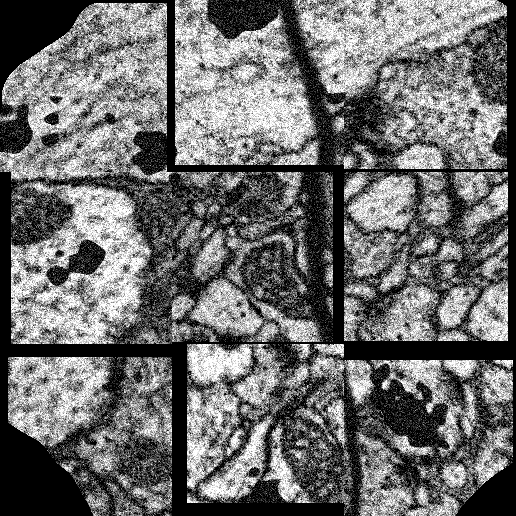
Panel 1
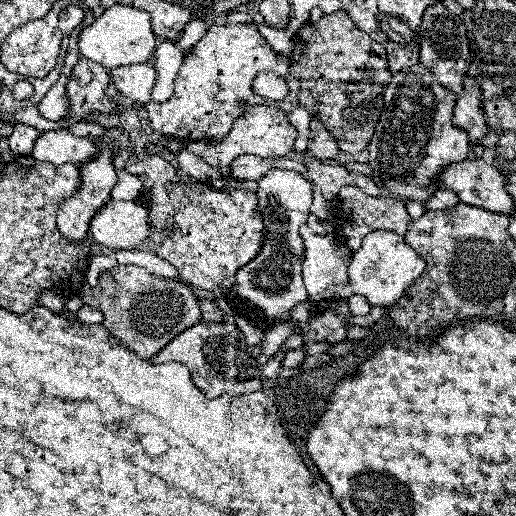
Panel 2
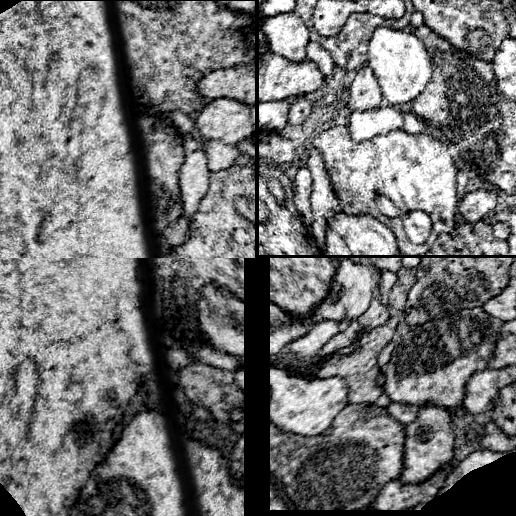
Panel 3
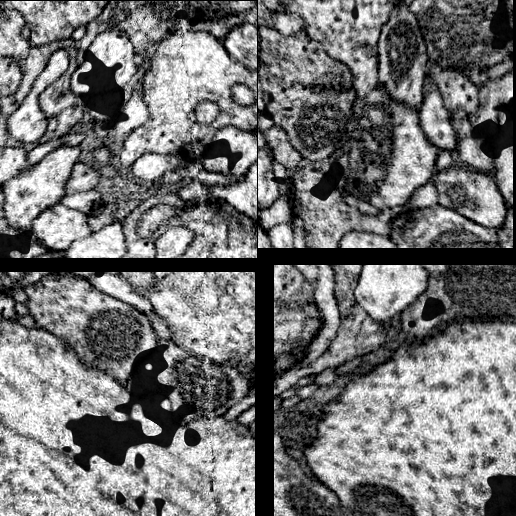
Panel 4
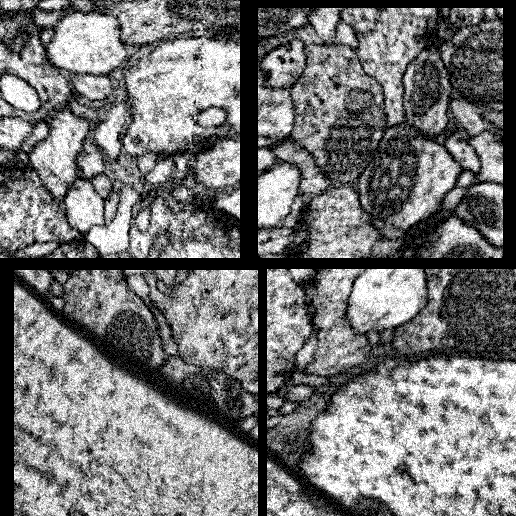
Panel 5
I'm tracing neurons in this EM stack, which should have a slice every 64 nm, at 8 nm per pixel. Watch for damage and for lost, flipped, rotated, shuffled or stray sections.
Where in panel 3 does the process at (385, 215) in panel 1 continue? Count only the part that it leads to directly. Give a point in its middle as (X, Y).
(223, 119)

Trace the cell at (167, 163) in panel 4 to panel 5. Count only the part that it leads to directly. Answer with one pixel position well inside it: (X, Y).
(145, 164)

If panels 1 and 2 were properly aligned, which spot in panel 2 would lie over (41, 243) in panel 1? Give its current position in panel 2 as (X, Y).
(400, 476)

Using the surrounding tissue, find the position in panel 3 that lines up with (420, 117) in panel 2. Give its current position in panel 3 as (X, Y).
(463, 344)

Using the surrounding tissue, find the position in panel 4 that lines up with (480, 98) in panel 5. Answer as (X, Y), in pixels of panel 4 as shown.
(452, 55)

